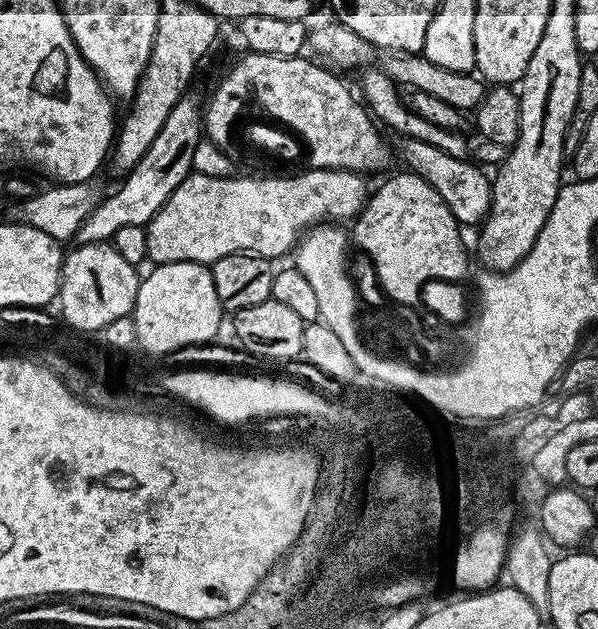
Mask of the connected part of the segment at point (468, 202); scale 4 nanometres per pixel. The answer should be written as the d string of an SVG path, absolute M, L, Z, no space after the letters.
M402 138L400 143L399 159L409 166L406 168L412 174L426 179L435 189L435 193L439 193L439 197L443 197L447 209L451 209L458 224L474 223L477 225L484 220L489 213L489 202L493 196L493 185L488 174L485 176L475 164L469 163L468 158L451 157L447 153L443 153L443 149L435 149L435 145L427 145L427 141Z

